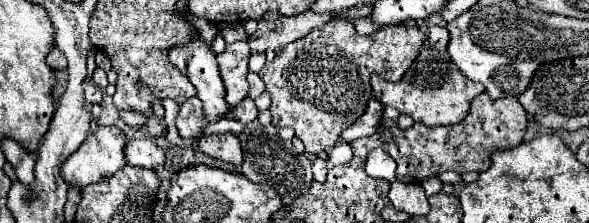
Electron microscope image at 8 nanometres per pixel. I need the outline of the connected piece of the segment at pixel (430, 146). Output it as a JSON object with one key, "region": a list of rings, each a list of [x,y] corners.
{"region":[[[486,92],[478,94],[472,104],[468,118],[454,126],[424,126],[414,124],[408,130],[400,130],[394,120],[384,120],[386,128],[394,132],[392,140],[382,144],[386,152],[396,160],[396,180],[420,184],[424,178],[438,176],[446,170],[464,174],[468,170],[484,172],[490,166],[490,154],[494,150],[514,148],[524,140],[526,134],[526,110],[516,98],[492,100]]]}

